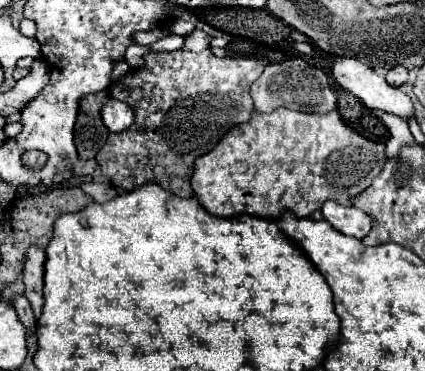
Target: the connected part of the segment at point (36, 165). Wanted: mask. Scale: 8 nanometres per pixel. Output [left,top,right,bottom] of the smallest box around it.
[23,151,47,169]

